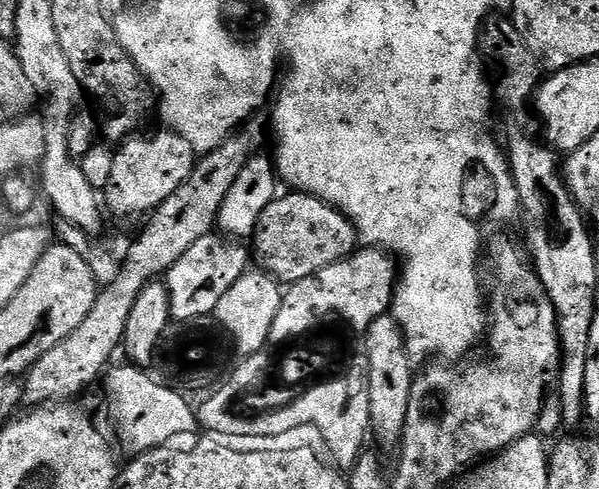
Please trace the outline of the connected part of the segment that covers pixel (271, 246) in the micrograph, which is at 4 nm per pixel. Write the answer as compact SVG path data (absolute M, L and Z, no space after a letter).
M282 193L260 213L258 227L252 236L252 255L261 270L271 274L279 283L302 283L321 276L325 267L341 264L355 254L360 240L354 222L344 212L337 211L324 200L305 193Z

